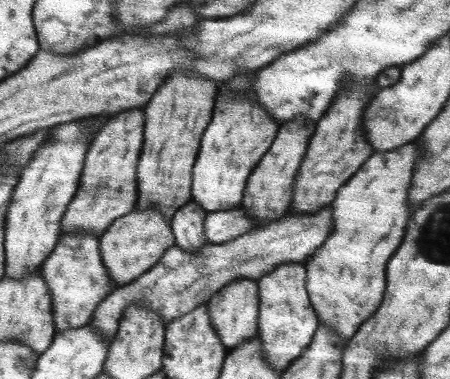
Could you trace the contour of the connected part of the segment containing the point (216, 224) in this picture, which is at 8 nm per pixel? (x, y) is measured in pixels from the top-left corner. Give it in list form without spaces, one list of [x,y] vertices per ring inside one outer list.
[[[241,205],[229,210],[210,212],[204,223],[208,242],[216,245],[232,242],[256,227],[256,220]]]

